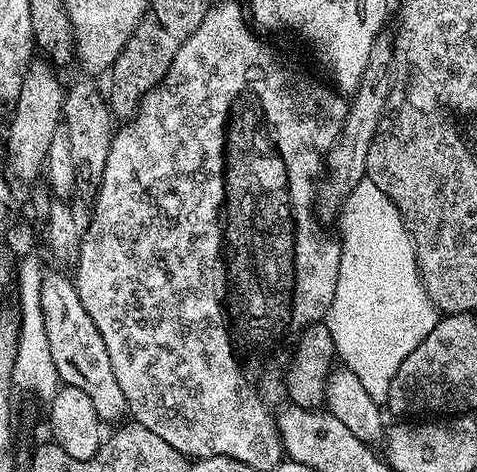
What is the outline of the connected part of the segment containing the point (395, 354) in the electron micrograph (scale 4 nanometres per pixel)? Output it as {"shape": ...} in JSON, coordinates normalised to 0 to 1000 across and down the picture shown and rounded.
{"shape":[[[763,377],[740,394],[730,415],[717,424],[709,458],[706,614],[681,684],[702,727],[702,752],[715,765],[717,778],[748,797],[751,807],[765,818],[767,833],[792,841],[809,833],[832,775],[841,775],[845,761],[887,722],[891,708],[908,699],[916,655],[912,642],[895,629],[887,593],[878,585],[878,568],[870,559],[870,525],[832,436],[805,407],[790,403],[780,381]]]}

